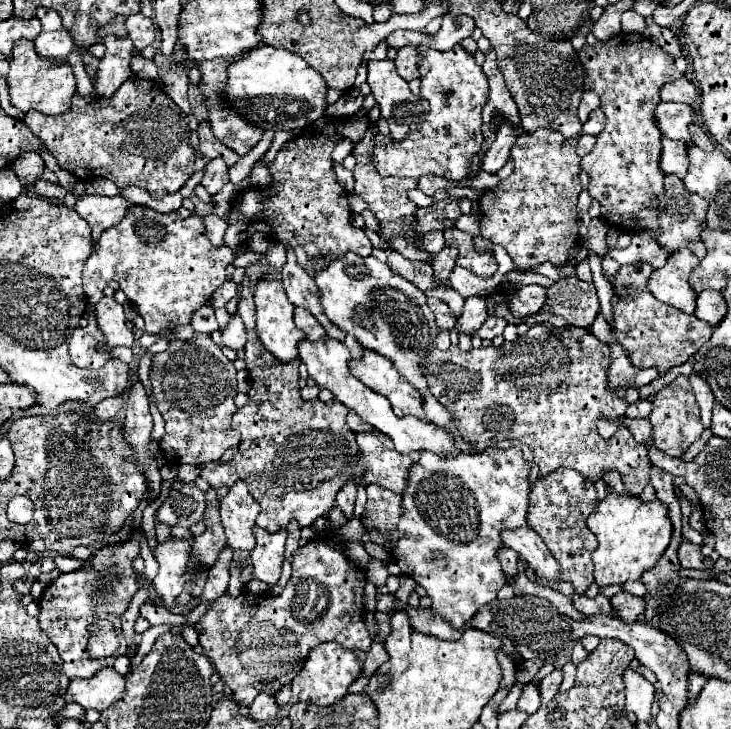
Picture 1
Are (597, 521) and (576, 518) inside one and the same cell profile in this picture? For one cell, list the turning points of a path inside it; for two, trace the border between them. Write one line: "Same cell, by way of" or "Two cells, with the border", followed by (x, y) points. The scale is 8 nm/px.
Two cells, with the border (594, 576), (594, 565), (591, 557), (594, 550), (598, 547), (598, 539), (595, 534), (590, 532), (586, 522), (588, 516), (597, 510), (599, 502)

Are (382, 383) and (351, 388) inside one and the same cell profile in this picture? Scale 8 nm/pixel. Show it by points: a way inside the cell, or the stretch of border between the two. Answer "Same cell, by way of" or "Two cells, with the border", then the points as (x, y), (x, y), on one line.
Two cells, with the border (352, 361), (352, 363), (349, 363), (349, 369), (352, 371), (352, 374), (362, 384), (368, 386), (370, 390), (385, 396), (390, 401), (392, 409)

